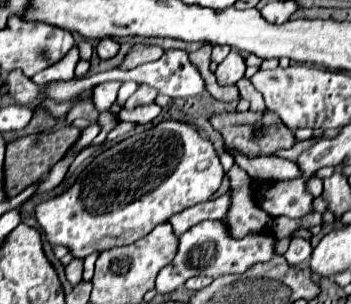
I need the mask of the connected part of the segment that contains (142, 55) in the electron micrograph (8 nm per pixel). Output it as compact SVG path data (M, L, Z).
M137 43L131 47L131 51L125 55L123 63L121 63L121 69L131 69L131 67L137 67L141 63L147 63L147 61L155 61L163 55L163 49L159 45L143 45L143 43Z

